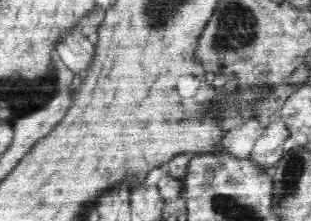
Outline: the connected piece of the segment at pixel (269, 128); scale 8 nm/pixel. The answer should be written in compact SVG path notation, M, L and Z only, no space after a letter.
M283 121L266 125L261 137L256 141L252 153L249 155L259 169L274 170L275 165L285 155L290 144L290 134Z

